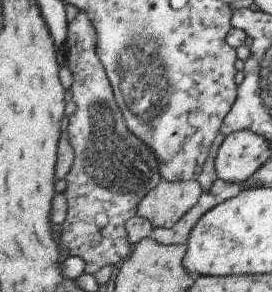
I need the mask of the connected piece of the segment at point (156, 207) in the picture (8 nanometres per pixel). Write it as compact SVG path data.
M163 180L139 203L137 215L147 218L153 227L173 227L199 201L203 192L197 180Z

